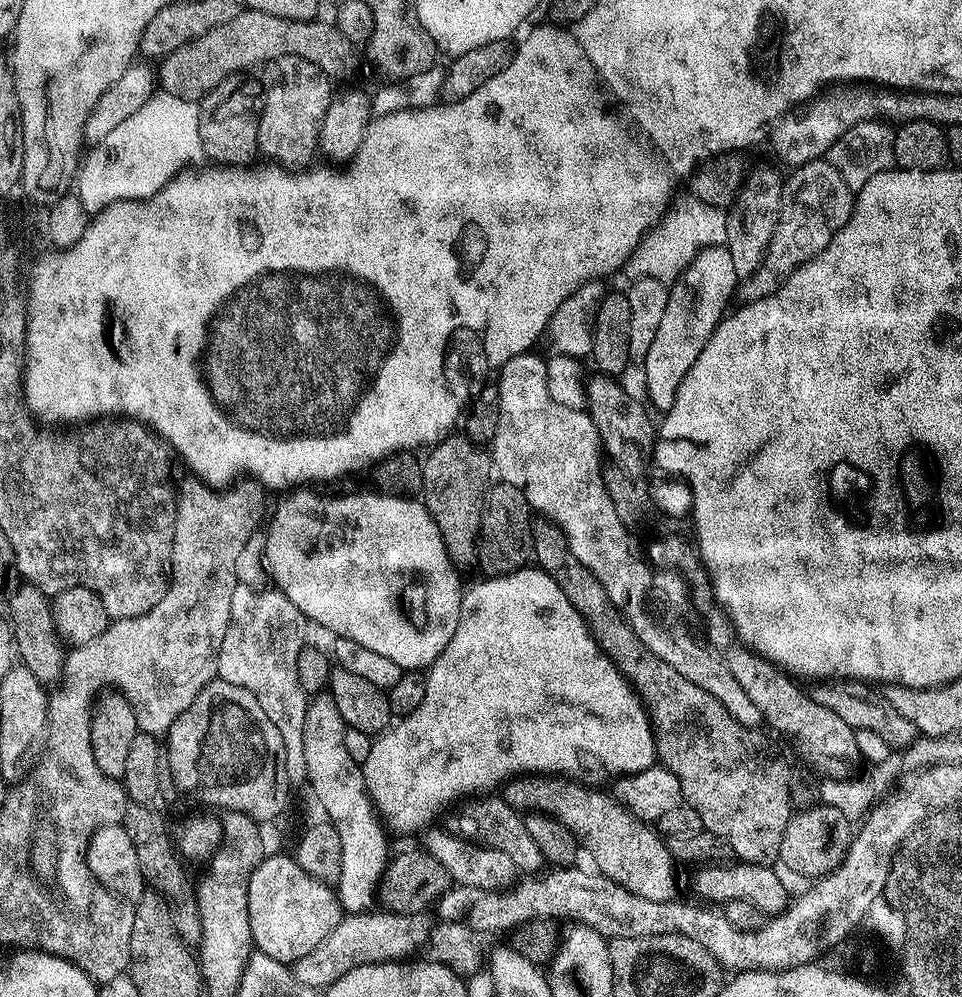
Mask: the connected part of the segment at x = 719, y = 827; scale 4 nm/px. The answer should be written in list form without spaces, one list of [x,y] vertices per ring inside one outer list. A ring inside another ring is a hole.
[[[543,518],[533,519],[532,544],[534,545],[534,560],[540,569],[554,578],[570,598],[570,606],[582,614],[588,627],[588,633],[594,638],[596,645],[610,658],[610,662],[619,670],[625,680],[631,685],[637,699],[647,713],[648,721],[652,724],[652,737],[656,743],[657,761],[678,778],[678,786],[682,786],[684,803],[698,810],[698,818],[702,818],[705,832],[718,834],[722,842],[730,846],[733,857],[746,864],[775,865],[780,859],[780,843],[782,834],[786,834],[786,826],[794,814],[792,808],[792,772],[788,769],[788,760],[776,749],[777,741],[767,731],[760,728],[742,726],[734,718],[730,718],[730,710],[714,698],[714,694],[706,694],[702,686],[694,686],[687,678],[682,678],[670,662],[662,662],[658,654],[653,654],[645,646],[638,634],[630,630],[621,609],[610,602],[610,594],[606,594],[606,586],[570,554],[570,546],[556,524]]]

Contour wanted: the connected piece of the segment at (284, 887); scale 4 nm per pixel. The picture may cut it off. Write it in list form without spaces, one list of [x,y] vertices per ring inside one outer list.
[[[265,855],[250,878],[250,934],[255,951],[270,954],[270,958],[291,966],[298,958],[306,958],[318,942],[340,925],[342,909],[340,899],[329,885],[310,878],[291,855],[282,855]]]

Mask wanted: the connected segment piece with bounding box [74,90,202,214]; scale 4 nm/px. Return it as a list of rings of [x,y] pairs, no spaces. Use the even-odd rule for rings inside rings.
[[[163,90],[157,91],[143,106],[139,107],[126,122],[120,123],[111,134],[106,134],[100,144],[83,157],[74,181],[75,195],[89,214],[95,214],[115,200],[145,200],[155,197],[158,189],[164,187],[176,173],[185,167],[187,160],[201,155],[200,106],[195,100],[178,98]]]

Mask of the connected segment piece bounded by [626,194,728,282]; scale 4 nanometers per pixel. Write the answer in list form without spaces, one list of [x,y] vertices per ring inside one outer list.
[[[677,195],[669,203],[656,223],[644,233],[640,245],[632,251],[632,257],[626,265],[629,277],[650,276],[655,280],[675,282],[701,248],[720,246],[727,241],[727,211],[718,206],[710,206],[710,202],[702,202],[697,196],[683,195]]]

